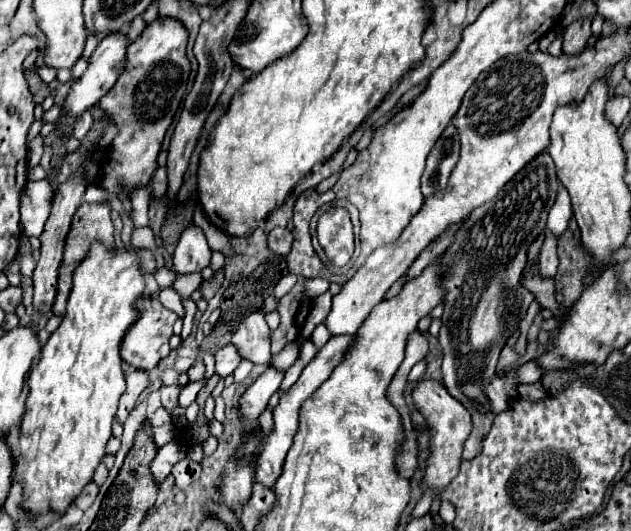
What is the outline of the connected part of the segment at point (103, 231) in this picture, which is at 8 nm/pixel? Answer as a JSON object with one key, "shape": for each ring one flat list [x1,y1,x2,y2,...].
{"shape":[[82,204,80,210,76,210,76,218,72,220,68,238,64,240,66,242,64,244,64,258,62,258,62,264,60,264,58,292,56,292,56,300,54,300,54,306,52,306,52,314,64,316,64,312,66,312,66,300,68,300,68,294,70,294,70,288,72,288,72,272,86,258,90,246,96,240,100,240,108,248,114,246,114,226,112,226,112,220,110,220,110,206,108,204]]}

